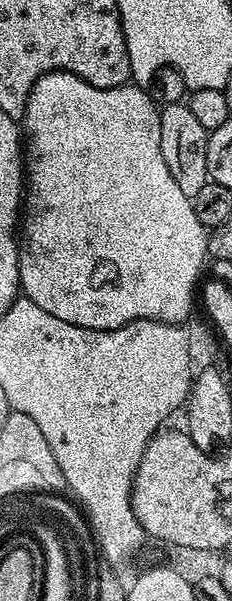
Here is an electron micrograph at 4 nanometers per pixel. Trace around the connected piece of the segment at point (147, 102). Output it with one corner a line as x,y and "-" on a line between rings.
56,71
45,73
28,95
24,118
24,216
20,221
18,284
25,300
76,327
115,329
133,321
163,321
177,325
185,322
190,308
196,305
198,276
202,273
202,264
208,261
208,231
200,219
196,219
193,200
180,191
176,179
172,179
172,171
168,171
168,163
164,163
164,151
160,151
160,109
157,104
154,106
146,92
137,83
111,89
92,87
92,83
84,83
84,79
76,75

